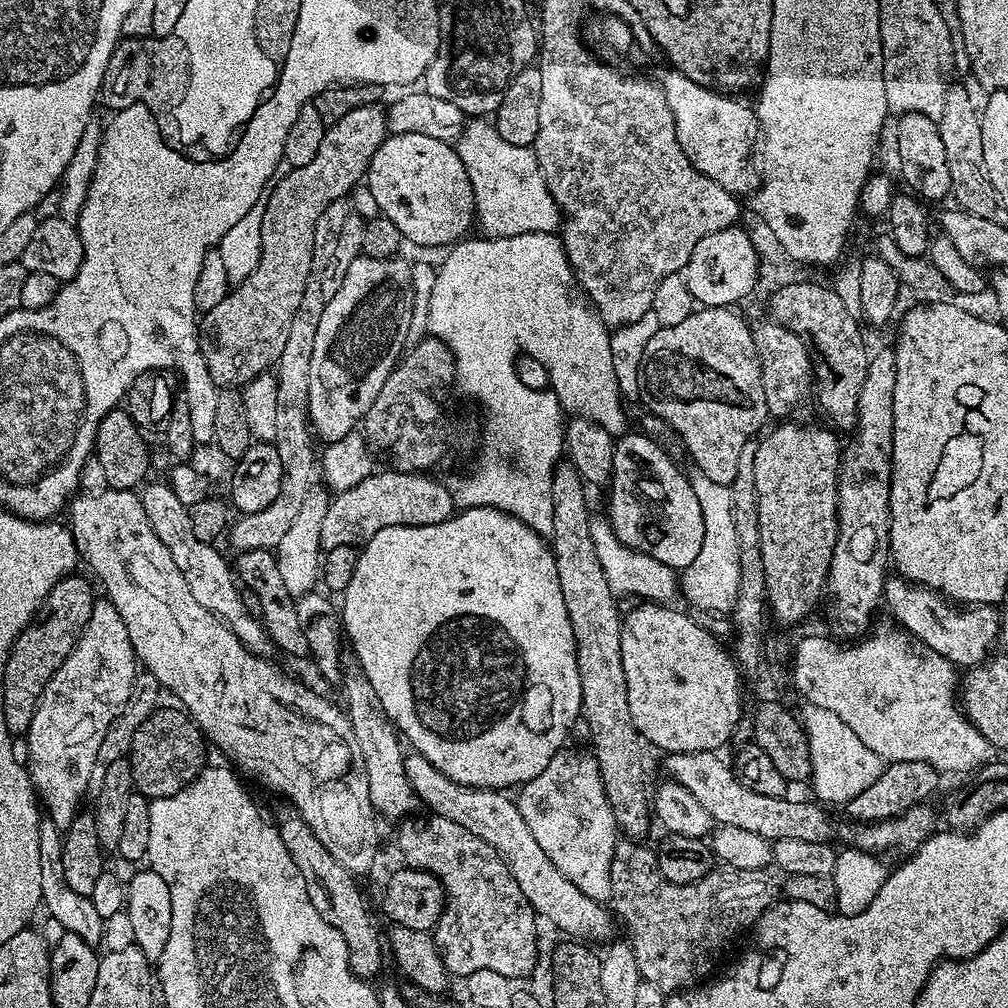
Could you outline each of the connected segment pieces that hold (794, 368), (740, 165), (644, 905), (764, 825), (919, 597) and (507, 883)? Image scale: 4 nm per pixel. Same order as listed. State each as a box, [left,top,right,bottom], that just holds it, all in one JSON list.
[[751,318,813,418],[662,70,760,194],[610,838,777,994],[663,752,832,843],[883,574,1000,670],[396,814,536,978]]

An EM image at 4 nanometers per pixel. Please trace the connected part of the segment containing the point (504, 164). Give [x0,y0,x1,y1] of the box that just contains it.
[454,118,561,237]

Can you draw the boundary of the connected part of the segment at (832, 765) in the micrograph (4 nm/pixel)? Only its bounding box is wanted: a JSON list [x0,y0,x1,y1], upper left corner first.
[798,703,885,802]

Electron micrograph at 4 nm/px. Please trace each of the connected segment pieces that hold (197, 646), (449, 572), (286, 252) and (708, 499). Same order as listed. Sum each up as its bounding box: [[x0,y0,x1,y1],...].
[[66,488,380,874],[342,508,582,790],[198,104,389,389],[678,463,738,614]]

